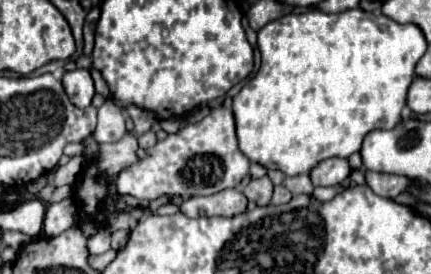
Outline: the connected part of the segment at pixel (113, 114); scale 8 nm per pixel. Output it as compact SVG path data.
M105 100L105 104L99 108L97 128L93 132L97 142L117 142L125 134L125 118L121 108L117 108L111 100Z

